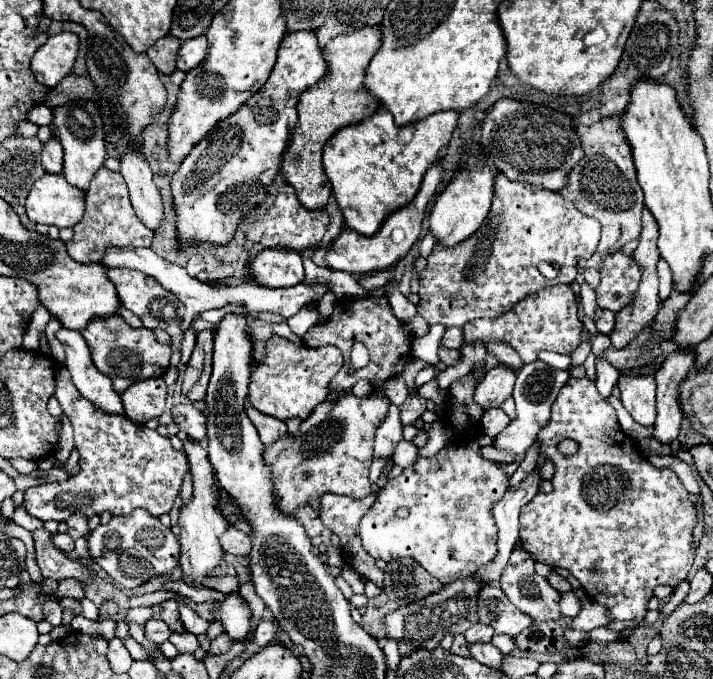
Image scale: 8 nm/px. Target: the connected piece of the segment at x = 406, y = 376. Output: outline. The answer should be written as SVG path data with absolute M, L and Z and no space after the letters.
M413 357L413 359L405 365L405 369L403 369L403 381L405 381L409 393L417 391L417 389L415 389L415 377L417 377L417 373L419 373L423 367L427 367L427 365L429 365L429 363L425 363L425 361L417 359L417 357Z

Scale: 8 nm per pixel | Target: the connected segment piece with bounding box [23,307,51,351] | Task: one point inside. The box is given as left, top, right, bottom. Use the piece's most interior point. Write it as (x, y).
(36, 328)

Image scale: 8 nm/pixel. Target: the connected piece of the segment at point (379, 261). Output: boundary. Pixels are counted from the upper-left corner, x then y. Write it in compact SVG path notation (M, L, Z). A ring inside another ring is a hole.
M435 161L429 167L429 171L425 173L423 185L421 185L419 193L415 195L415 199L407 207L403 207L403 209L395 211L393 215L389 215L385 219L383 227L379 229L379 233L375 233L373 237L365 237L365 235L359 235L357 231L345 229L331 245L331 267L337 269L337 271L347 271L351 275L357 275L357 273L379 273L379 271L385 271L391 265L395 265L399 259L403 259L411 251L415 241L419 239L421 223L423 223L425 211L427 211L427 203L433 199L437 187L443 181L443 175L445 175L443 163Z

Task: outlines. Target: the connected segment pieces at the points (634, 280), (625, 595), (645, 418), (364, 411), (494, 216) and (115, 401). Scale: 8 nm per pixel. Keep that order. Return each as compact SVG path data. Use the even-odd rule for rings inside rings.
M617 251L601 263L599 273L601 273L601 283L595 289L597 305L601 309L617 313L633 299L633 293L641 279L639 267L633 261L633 257L627 257L621 251Z
M569 379L557 401L553 403L553 409L551 409L551 419L549 423L541 429L539 437L539 453L545 455L545 459L553 461L555 465L555 473L553 473L553 479L551 479L551 485L553 485L553 491L551 493L539 493L533 501L529 501L523 509L521 509L521 545L523 549L539 563L545 563L549 567L563 567L567 569L577 581L581 581L581 587L583 591L593 599L597 601L599 605L603 605L611 617L611 621L641 621L647 613L647 601L651 599L653 595L653 589L657 585L671 585L675 587L679 581L687 579L689 571L691 571L691 565L693 565L693 557L695 557L695 551L691 547L691 533L693 533L693 527L697 525L697 507L695 503L689 501L689 493L687 489L683 487L683 483L679 481L677 473L673 469L657 469L653 463L649 463L645 457L639 457L639 451L637 451L637 445L633 439L629 439L621 425L619 425L619 419L617 419L617 413L613 409L613 405L609 405L597 391L595 383L591 379ZM561 439L573 439L579 443L579 453L573 455L573 457L563 457L559 451L557 451L557 443Z
M649 375L619 377L621 403L639 425L653 425L655 417L655 381Z
M343 395L335 403L321 403L307 417L297 435L289 431L273 445L263 449L263 459L271 467L275 507L295 517L299 507L311 499L321 499L325 493L341 493L347 497L367 497L371 493L369 467L373 461L375 431L385 421L389 401L377 395L357 399Z
M499 173L495 179L493 205L481 229L457 247L445 247L437 243L427 257L427 267L421 273L421 301L417 305L417 313L429 325L443 327L463 327L465 323L475 319L497 319L509 309L513 309L513 305L517 305L521 299L547 285L571 285L577 277L577 261L589 259L595 253L599 245L599 231L599 221L579 213L571 201L565 201L561 197L561 193L553 193L529 183L515 183ZM541 261L557 267L559 275L555 279L543 277L537 269Z
M61 327L55 335L65 347L65 367L69 369L71 379L79 393L105 413L121 415L123 413L121 397L113 391L111 379L95 369L83 335L79 331L65 327Z

